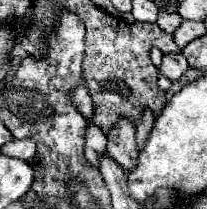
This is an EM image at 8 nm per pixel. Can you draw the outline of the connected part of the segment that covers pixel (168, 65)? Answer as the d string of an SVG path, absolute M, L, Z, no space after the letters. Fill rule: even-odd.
M171 52L171 54L165 54L165 56L163 56L161 74L165 74L167 78L179 80L179 78L187 72L187 68L189 68L187 58L185 58L181 52Z

